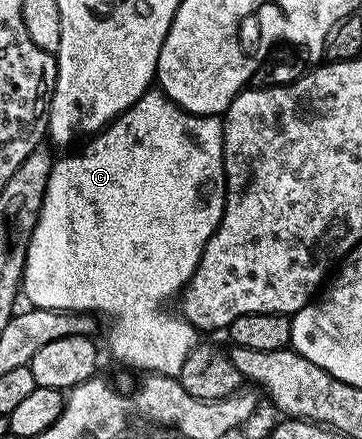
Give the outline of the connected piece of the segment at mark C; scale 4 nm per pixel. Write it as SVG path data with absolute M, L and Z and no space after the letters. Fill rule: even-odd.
M151 89L140 97L140 101L132 104L123 115L117 115L91 139L94 140L79 155L66 155L62 160L58 159L50 170L42 208L26 250L26 268L22 274L21 294L24 299L27 299L30 307L57 311L85 311L97 313L99 316L111 315L120 326L126 327L126 351L119 353L120 362L127 363L130 367L139 367L142 373L177 377L184 369L184 361L188 361L188 353L192 353L192 349L199 346L200 335L189 325L178 327L179 316L175 312L174 316L166 308L166 302L173 295L175 298L186 286L186 282L192 277L200 261L206 243L213 237L214 230L218 228L218 223L222 219L222 210L226 204L226 174L222 160L222 119L212 115L190 115L184 109L174 106L174 102L167 95L157 89Z

